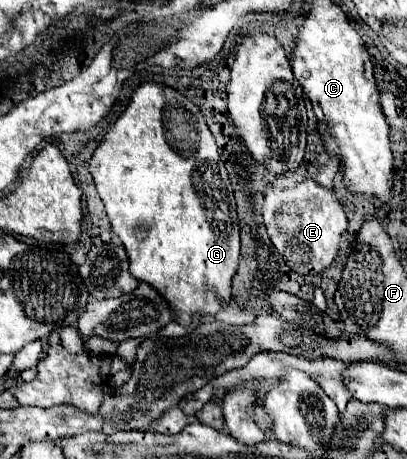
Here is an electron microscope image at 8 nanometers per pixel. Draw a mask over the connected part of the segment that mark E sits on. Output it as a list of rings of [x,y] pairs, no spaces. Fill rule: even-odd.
[[[305,179],[291,189],[267,189],[263,221],[275,249],[299,275],[319,275],[327,269],[335,261],[341,235],[347,229],[347,213],[333,189],[313,179]]]

